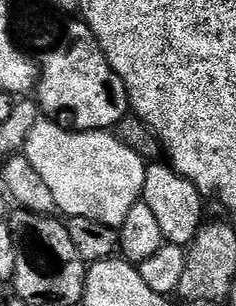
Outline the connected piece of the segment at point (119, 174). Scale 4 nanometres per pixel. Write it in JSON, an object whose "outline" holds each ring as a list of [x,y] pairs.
{"outline":[[[42,118],[34,130],[30,130],[22,149],[23,155],[30,158],[34,170],[38,170],[50,194],[54,194],[57,209],[65,217],[94,218],[94,222],[120,229],[126,222],[126,214],[141,203],[146,161],[111,131],[77,132],[59,126],[64,127]]]}

